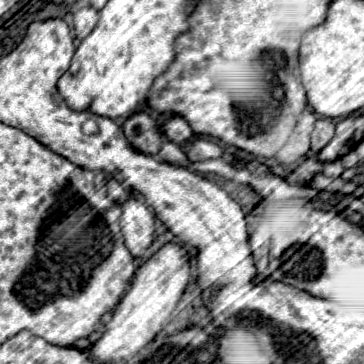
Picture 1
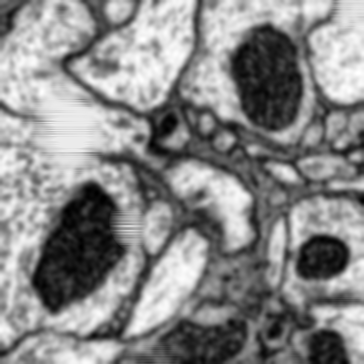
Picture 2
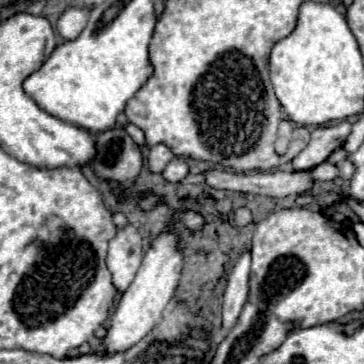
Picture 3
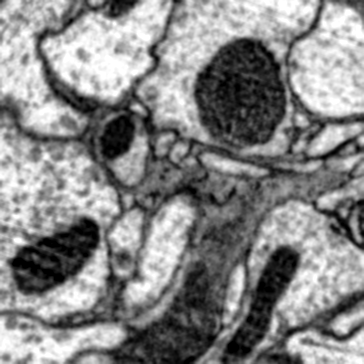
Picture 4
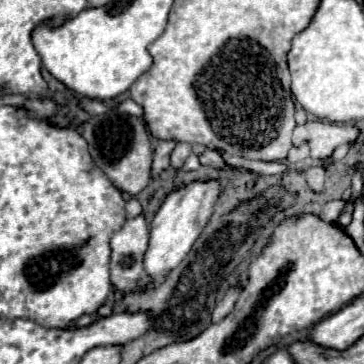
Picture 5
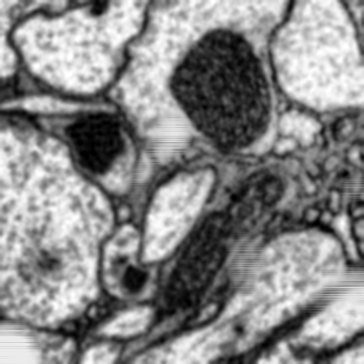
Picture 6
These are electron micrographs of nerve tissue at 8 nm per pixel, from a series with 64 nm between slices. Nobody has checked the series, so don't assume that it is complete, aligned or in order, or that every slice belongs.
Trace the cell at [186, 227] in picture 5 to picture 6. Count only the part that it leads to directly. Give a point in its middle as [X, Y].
[175, 206]

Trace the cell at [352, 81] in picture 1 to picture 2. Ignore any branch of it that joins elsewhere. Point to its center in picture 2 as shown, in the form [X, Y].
[353, 58]

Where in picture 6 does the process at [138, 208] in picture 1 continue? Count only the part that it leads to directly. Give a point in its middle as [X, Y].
[123, 277]

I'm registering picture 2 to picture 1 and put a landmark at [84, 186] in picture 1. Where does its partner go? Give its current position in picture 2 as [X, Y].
[105, 180]

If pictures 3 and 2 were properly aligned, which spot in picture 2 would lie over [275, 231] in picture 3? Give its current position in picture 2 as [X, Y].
[310, 215]

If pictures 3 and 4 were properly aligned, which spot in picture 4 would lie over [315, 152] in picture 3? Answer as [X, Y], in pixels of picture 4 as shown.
[328, 144]

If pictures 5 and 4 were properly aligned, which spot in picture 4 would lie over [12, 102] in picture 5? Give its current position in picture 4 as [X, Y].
[10, 109]

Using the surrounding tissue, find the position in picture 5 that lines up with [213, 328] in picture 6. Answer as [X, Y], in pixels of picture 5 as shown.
[219, 331]

